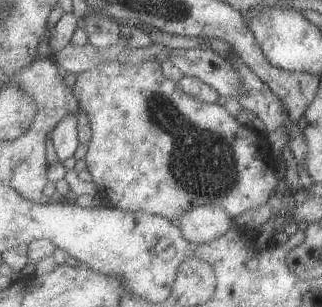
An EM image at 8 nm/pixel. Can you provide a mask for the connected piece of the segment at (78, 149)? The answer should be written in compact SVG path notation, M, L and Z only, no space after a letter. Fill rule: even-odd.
M67 114L67 118L59 122L52 132L52 139L61 162L73 156L76 161L84 159L90 148L90 145L81 142L80 118L75 114Z

